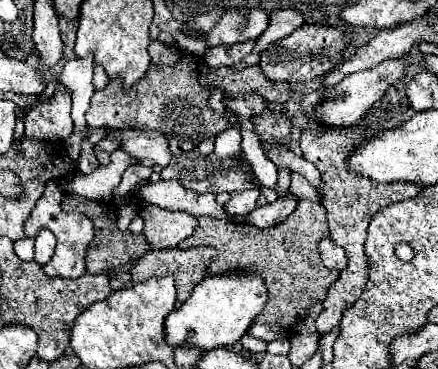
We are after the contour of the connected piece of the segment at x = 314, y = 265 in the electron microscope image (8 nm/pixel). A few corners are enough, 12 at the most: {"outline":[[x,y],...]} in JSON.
{"outline":[[320,203],[280,225],[200,217],[178,247],[214,245],[208,275],[258,271],[268,303],[255,323],[292,331],[324,301]]}

